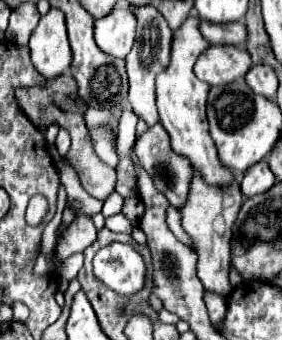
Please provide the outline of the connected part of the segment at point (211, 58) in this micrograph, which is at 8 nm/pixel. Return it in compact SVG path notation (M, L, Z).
M209 45L195 63L195 75L209 85L227 85L243 77L251 67L251 55L237 45Z

